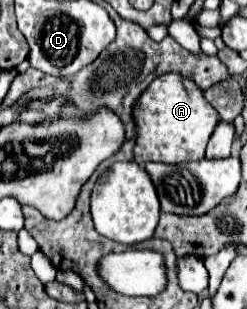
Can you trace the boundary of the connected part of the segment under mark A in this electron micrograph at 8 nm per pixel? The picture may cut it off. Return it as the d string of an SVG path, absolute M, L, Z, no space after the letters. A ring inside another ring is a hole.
M177 73L157 77L149 89L145 89L141 101L137 101L137 145L135 163L145 165L147 161L161 161L169 165L197 161L205 157L205 147L213 129L219 123L219 113L207 103L203 91L193 79Z

